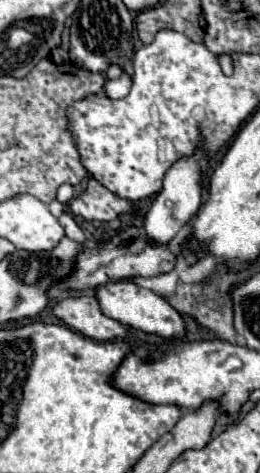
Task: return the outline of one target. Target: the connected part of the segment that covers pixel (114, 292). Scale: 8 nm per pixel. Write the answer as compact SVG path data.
M109 282L97 290L97 300L101 302L101 310L109 314L109 318L119 320L125 326L137 328L145 334L155 334L161 338L183 338L185 336L185 322L181 314L161 296L153 294L147 288L141 288L133 282Z

